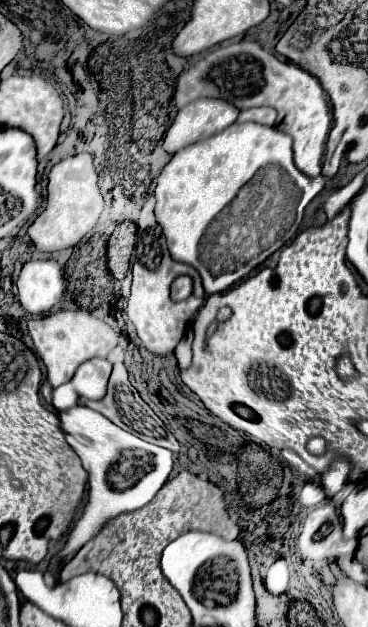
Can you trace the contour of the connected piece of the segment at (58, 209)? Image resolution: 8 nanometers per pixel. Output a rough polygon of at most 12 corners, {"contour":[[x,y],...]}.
{"contour":[[90,153],[48,175],[28,235],[40,251],[78,245],[104,211]]}

